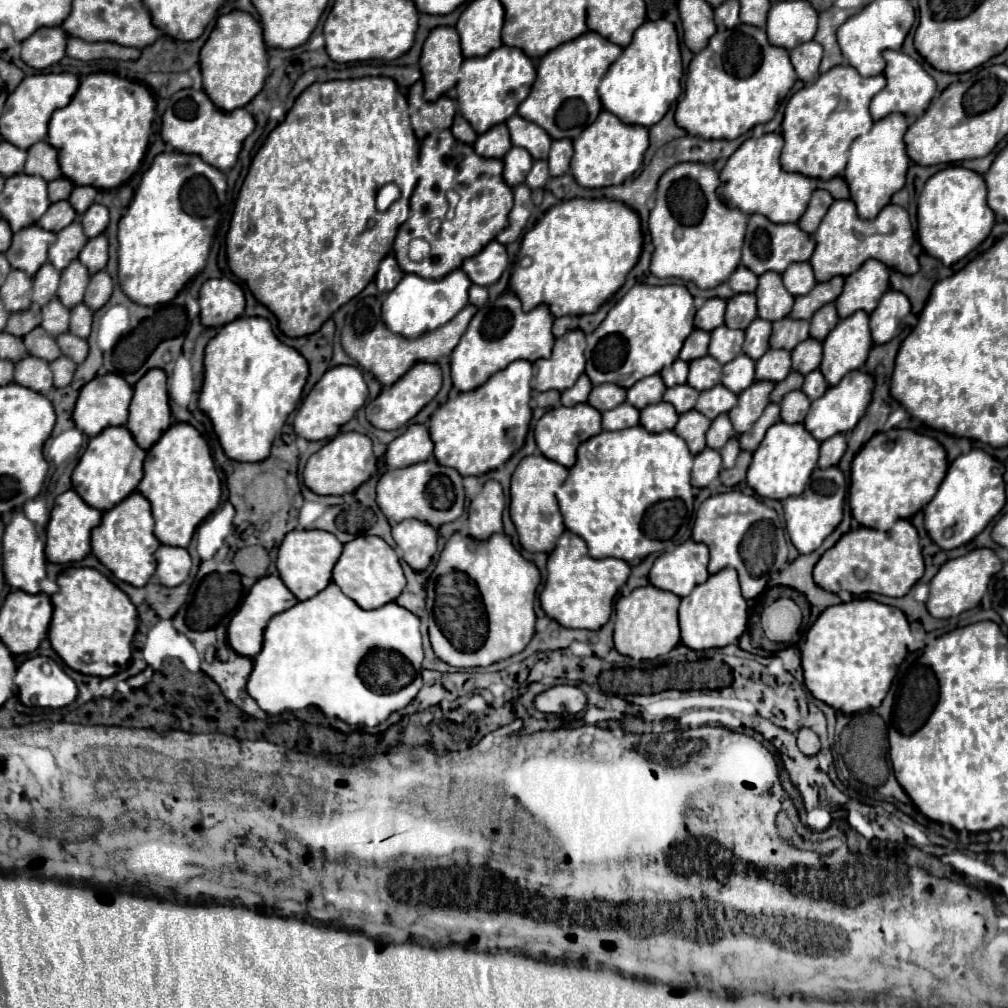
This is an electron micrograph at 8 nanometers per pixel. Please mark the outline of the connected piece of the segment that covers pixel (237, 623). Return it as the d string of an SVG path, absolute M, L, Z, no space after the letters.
M263 576L259 578L253 588L249 590L247 598L243 600L239 612L231 618L229 622L229 628L227 628L227 634L229 634L229 644L235 652L239 652L241 656L257 656L259 650L261 650L261 644L263 644L263 630L267 626L267 622L279 614L279 612L285 612L289 610L291 606L297 604L297 598L291 594L291 590L283 584L283 580L279 576Z

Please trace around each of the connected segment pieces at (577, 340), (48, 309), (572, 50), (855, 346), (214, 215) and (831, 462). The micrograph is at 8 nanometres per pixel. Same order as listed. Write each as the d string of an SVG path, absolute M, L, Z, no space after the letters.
M569 330L555 340L553 354L547 360L537 360L537 374L533 388L545 390L567 390L585 370L585 334L581 330Z
M53 298L51 302L47 302L43 306L43 322L41 322L41 326L51 336L59 336L59 334L67 332L67 328L69 328L69 310L61 304L59 298Z
M585 32L575 40L561 44L547 52L537 68L537 80L529 96L519 104L517 114L525 120L539 124L553 140L575 138L587 124L595 122L595 116L601 112L601 100L597 96L599 76L619 58L621 46L611 44L607 38L597 32Z
M859 310L847 318L839 320L839 324L823 340L823 362L821 362L819 370L823 372L823 376L829 384L839 384L839 380L847 372L851 372L851 368L859 368L865 364L871 346L873 346L873 340L871 340L871 332L869 332L869 316L867 316L867 312Z
M161 152L155 156L118 224L118 280L133 302L167 304L205 268L225 190L225 174L195 154Z
M835 434L831 436L831 440L825 440L821 444L821 456L819 456L819 468L829 468L829 466L837 466L843 452L847 448L847 440L843 434Z

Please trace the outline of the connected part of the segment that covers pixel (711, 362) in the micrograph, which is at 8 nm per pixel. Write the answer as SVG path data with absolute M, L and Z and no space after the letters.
M709 354L701 356L701 358L695 358L695 360L689 362L687 384L691 384L693 388L699 388L699 392L707 390L707 388L713 388L721 380L721 368L723 366Z

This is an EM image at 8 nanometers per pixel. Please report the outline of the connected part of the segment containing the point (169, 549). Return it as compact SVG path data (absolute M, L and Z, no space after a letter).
M163 544L155 552L155 558L157 558L157 576L161 584L179 586L181 582L187 580L191 568L191 556L185 548Z

